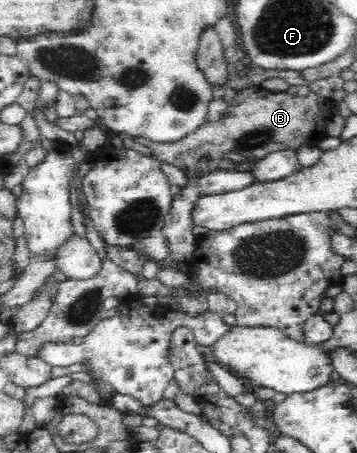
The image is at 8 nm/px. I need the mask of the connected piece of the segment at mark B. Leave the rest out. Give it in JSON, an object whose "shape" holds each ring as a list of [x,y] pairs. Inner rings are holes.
{"shape":[[[291,85],[283,92],[270,91],[262,86],[245,88],[237,91],[236,96],[230,100],[227,112],[222,120],[218,120],[218,122],[206,122],[198,130],[192,132],[192,135],[186,136],[176,142],[161,143],[148,140],[148,138],[141,141],[146,148],[151,148],[152,156],[156,156],[162,162],[178,166],[184,172],[187,179],[193,176],[195,180],[199,181],[202,176],[208,176],[210,172],[221,170],[250,172],[256,162],[264,160],[272,152],[280,152],[280,150],[286,149],[295,150],[301,144],[317,146],[327,136],[325,129],[330,118],[333,116],[335,105],[336,102],[334,100],[328,98],[328,96],[318,96],[318,94],[310,90],[308,85]],[[230,152],[240,153],[242,161],[232,162],[224,158],[224,154]]]}

